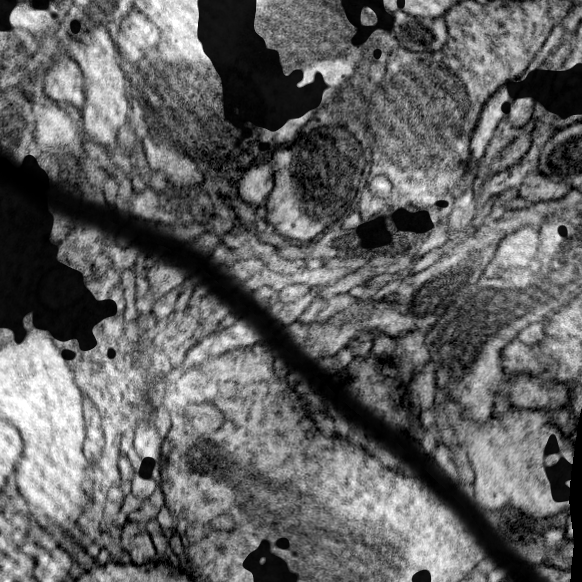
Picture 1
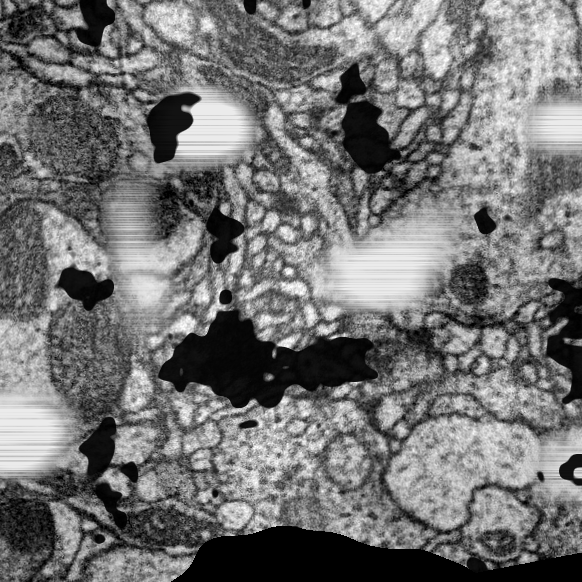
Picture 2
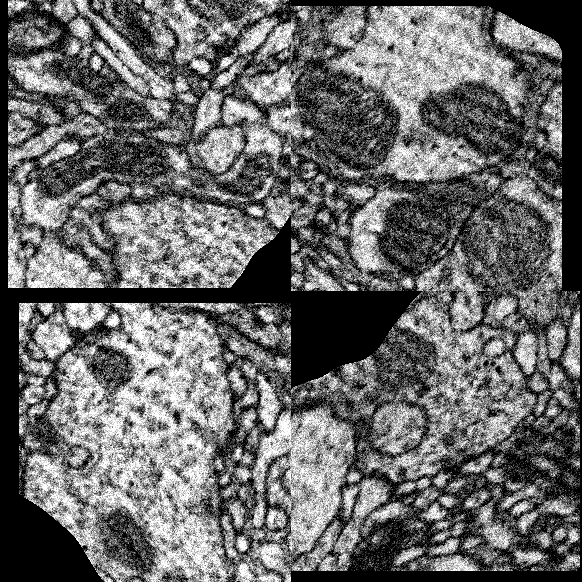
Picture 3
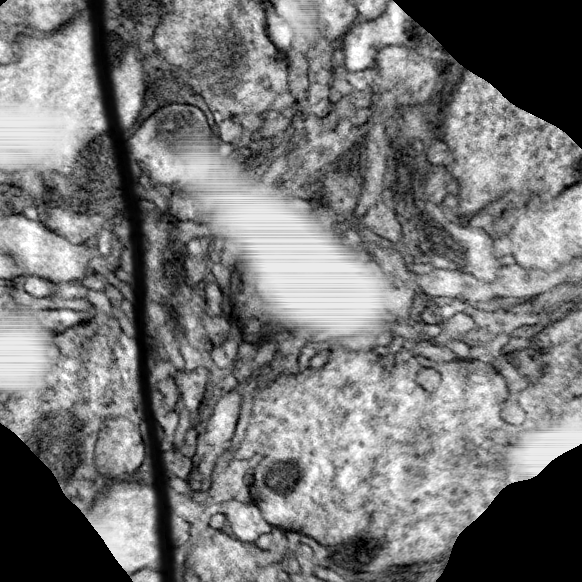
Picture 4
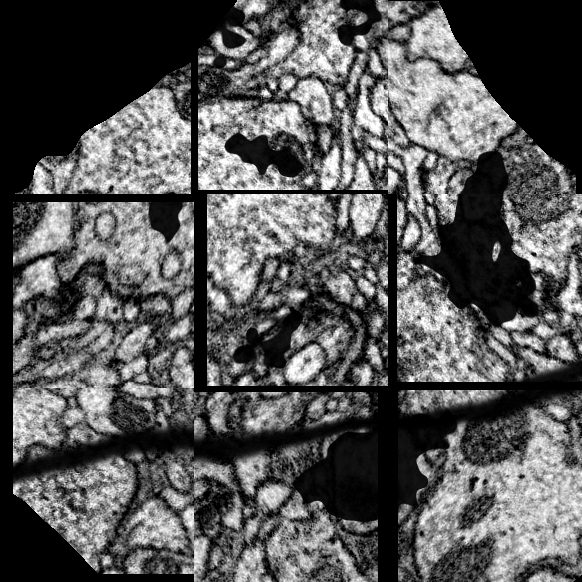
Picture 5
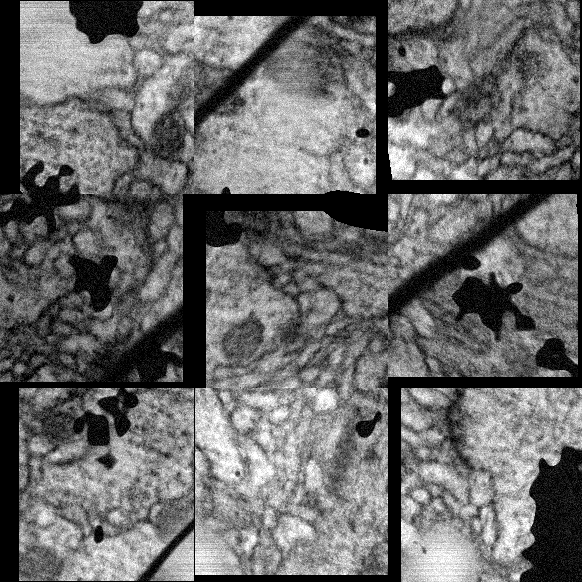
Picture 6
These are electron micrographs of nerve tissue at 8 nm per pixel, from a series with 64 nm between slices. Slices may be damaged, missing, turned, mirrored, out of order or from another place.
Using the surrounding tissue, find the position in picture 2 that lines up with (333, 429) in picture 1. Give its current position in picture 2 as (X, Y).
(437, 171)

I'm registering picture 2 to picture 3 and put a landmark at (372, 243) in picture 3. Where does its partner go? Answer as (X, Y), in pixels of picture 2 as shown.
(173, 234)

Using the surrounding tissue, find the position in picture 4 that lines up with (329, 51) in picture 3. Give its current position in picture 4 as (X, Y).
(26, 182)

